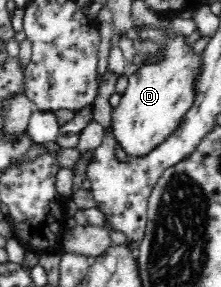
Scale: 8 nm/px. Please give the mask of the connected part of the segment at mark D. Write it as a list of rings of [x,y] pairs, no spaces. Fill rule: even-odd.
[[[139,27],[137,31],[141,39],[161,45],[161,57],[155,63],[141,65],[128,77],[127,89],[122,93],[119,105],[112,109],[112,131],[128,158],[149,155],[179,127],[192,104],[194,77],[201,61],[201,56],[186,43],[186,37],[167,39],[162,31],[148,27]]]

